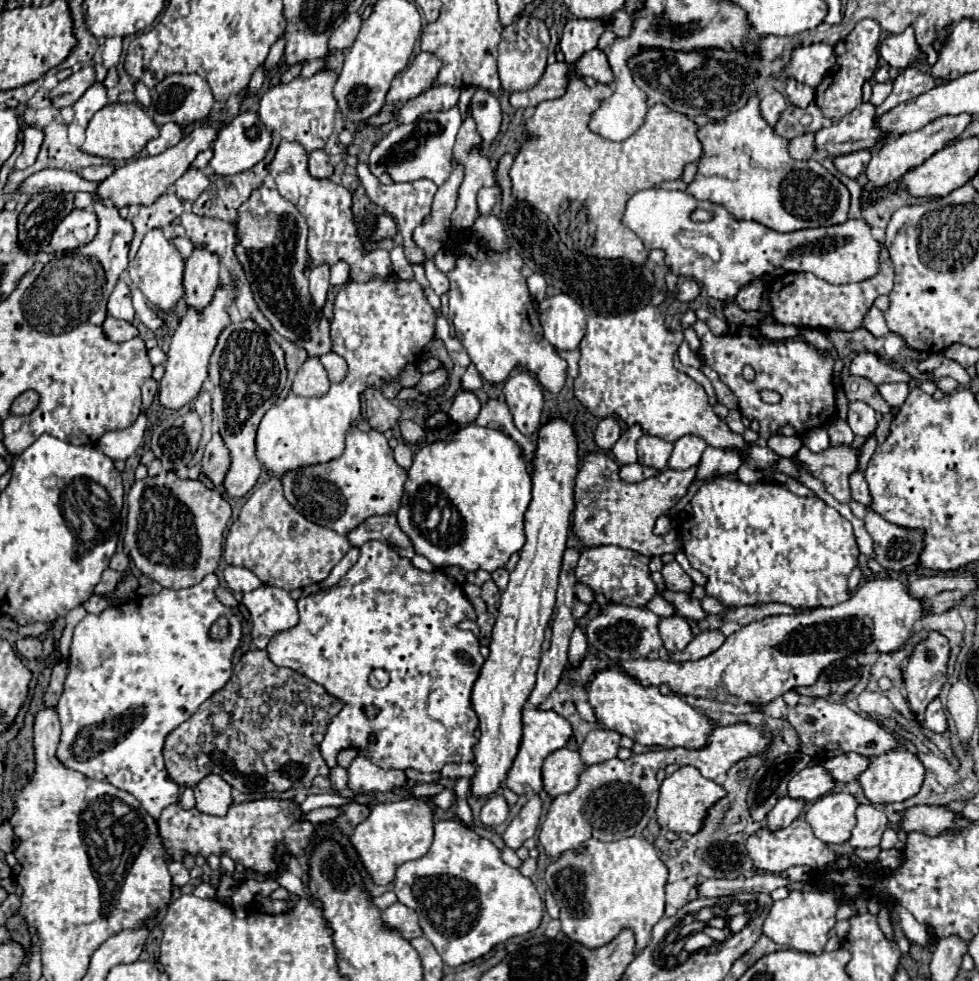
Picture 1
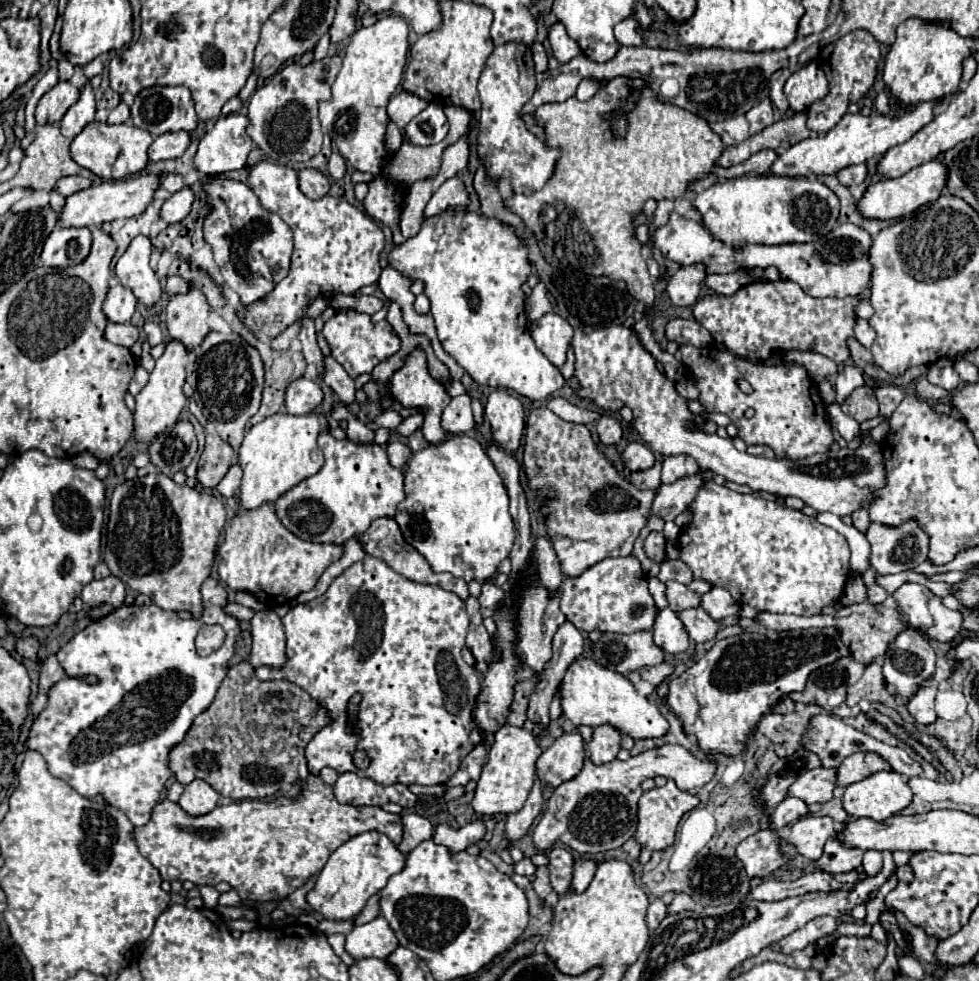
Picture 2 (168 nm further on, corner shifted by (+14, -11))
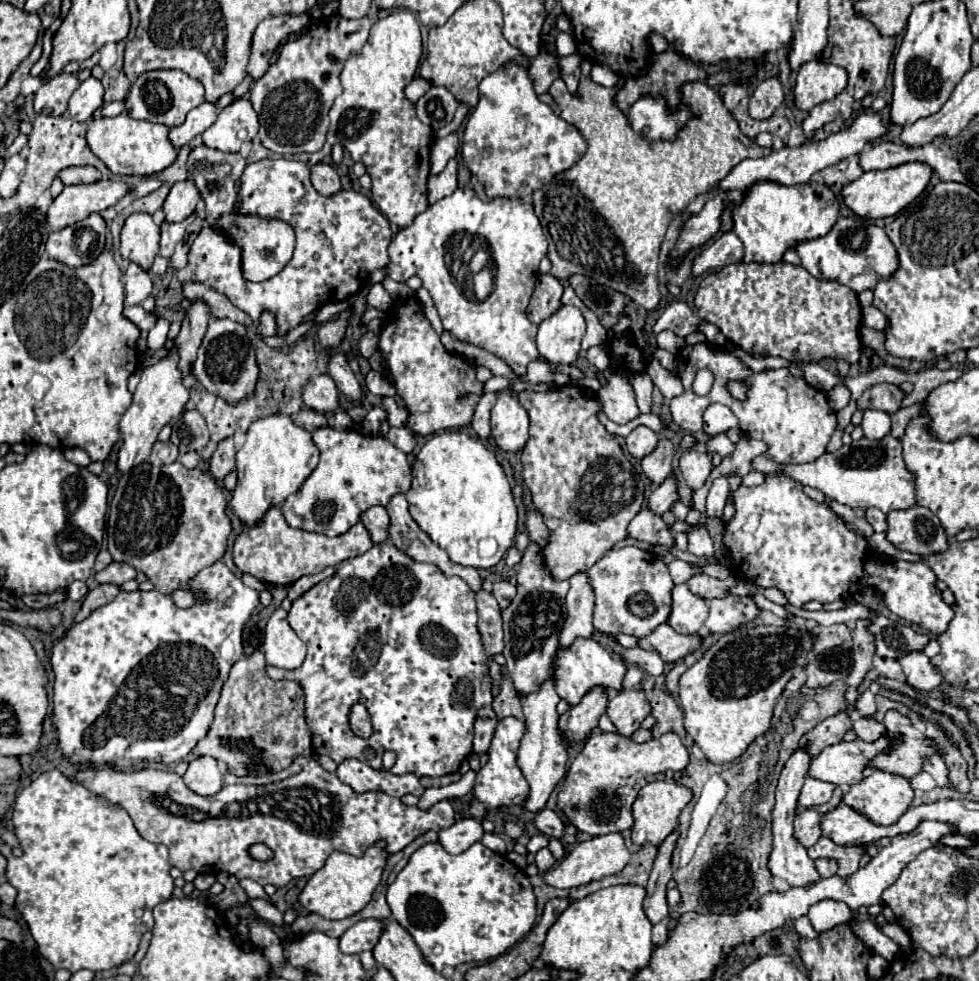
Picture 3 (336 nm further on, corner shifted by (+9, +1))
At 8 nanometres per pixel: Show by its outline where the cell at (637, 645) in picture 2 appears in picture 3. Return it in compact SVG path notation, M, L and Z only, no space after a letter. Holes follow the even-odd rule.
M661 624L651 634L639 638L639 648L657 652L663 658L663 662L677 662L699 646L701 646L699 636L677 634L669 624Z

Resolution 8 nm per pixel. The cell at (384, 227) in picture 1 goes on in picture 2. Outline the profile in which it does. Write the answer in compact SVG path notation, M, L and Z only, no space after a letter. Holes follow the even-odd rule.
M272 162L256 164L248 174L248 184L254 190L254 194L258 196L260 204L268 212L276 212L294 232L294 252L292 252L288 276L284 280L280 280L274 286L274 290L266 294L266 298L262 298L250 306L244 306L244 312L254 318L256 328L262 330L266 336L276 338L280 332L284 332L290 324L294 324L298 318L304 316L308 304L312 300L316 300L318 296L328 300L332 294L354 294L358 288L374 284L378 280L378 276L382 272L382 268L378 264L378 256L384 250L384 234L382 234L380 226L370 216L366 216L362 210L348 204L346 200L332 198L332 196L324 196L320 200L306 198L298 188L296 170L292 170L288 166L278 166Z

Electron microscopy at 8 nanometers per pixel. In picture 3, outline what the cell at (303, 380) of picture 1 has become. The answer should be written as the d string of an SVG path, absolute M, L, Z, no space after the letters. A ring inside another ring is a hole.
M327 374L311 378L303 388L303 402L307 408L317 412L331 412L337 408L337 386Z

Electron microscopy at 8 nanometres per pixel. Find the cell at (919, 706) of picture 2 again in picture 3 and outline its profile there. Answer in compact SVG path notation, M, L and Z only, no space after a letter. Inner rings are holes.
M911 652L911 656L901 658L899 664L907 676L907 684L919 692L933 692L943 684L943 674L923 652Z

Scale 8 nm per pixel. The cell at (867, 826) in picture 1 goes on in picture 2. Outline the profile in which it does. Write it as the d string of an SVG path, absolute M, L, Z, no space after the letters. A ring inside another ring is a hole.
M830 838L824 846L824 854L814 862L814 868L824 870L828 874L842 874L856 870L862 864L864 852L858 848L846 848L838 840Z

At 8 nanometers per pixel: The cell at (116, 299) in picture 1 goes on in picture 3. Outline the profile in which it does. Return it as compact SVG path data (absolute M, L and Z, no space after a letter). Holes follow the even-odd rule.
M137 264L127 266L127 270L123 274L123 282L125 282L125 304L137 306L147 296L151 296L151 278Z

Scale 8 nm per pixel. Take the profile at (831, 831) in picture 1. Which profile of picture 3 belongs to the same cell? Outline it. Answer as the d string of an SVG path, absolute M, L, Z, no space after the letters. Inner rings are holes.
M809 808L795 816L795 838L805 846L813 846L821 838L821 812Z

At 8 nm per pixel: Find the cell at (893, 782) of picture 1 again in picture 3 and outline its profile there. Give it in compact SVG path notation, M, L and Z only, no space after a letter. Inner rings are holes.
M873 770L867 772L865 778L857 784L853 784L849 788L849 792L843 796L843 802L851 808L855 808L857 812L865 814L869 820L875 820L877 824L893 824L895 820L899 820L899 816L903 816L903 812L911 806L913 800L913 788L911 782L905 776L899 774L891 774L891 772L883 772L883 770Z

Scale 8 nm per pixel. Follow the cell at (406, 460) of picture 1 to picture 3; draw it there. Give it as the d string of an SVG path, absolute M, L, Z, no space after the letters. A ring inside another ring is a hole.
M391 428L389 434L387 434L387 438L389 438L389 442L393 446L397 446L405 454L409 454L415 448L415 444L417 444L413 432L407 430L407 428Z

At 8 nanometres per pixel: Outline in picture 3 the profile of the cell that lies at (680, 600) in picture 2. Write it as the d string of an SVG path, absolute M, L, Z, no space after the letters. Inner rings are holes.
M695 574L693 578L687 580L687 586L693 594L711 600L711 598L719 598L719 596L727 596L727 588L735 586L735 578L729 576L727 580L717 580L711 578L707 574Z

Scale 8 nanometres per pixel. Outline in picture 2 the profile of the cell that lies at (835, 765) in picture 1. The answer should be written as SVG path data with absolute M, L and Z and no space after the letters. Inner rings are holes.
M856 752L838 766L838 786L846 788L882 770L892 770L890 764L882 760L882 756L878 756L876 752Z

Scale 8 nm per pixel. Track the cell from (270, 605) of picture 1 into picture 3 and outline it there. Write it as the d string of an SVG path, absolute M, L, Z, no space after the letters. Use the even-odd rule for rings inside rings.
M277 608L265 626L265 640L263 640L263 654L267 664L293 670L303 664L307 648L293 632L287 622L287 612Z

